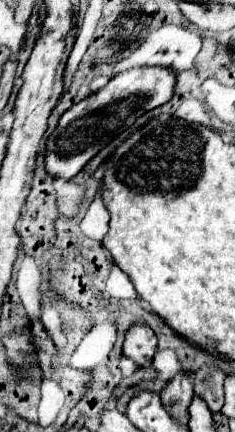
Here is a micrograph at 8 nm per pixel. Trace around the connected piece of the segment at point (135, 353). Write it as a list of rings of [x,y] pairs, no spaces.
[[[132,324],[126,332],[122,352],[136,364],[148,366],[156,352],[156,334],[148,324]]]

